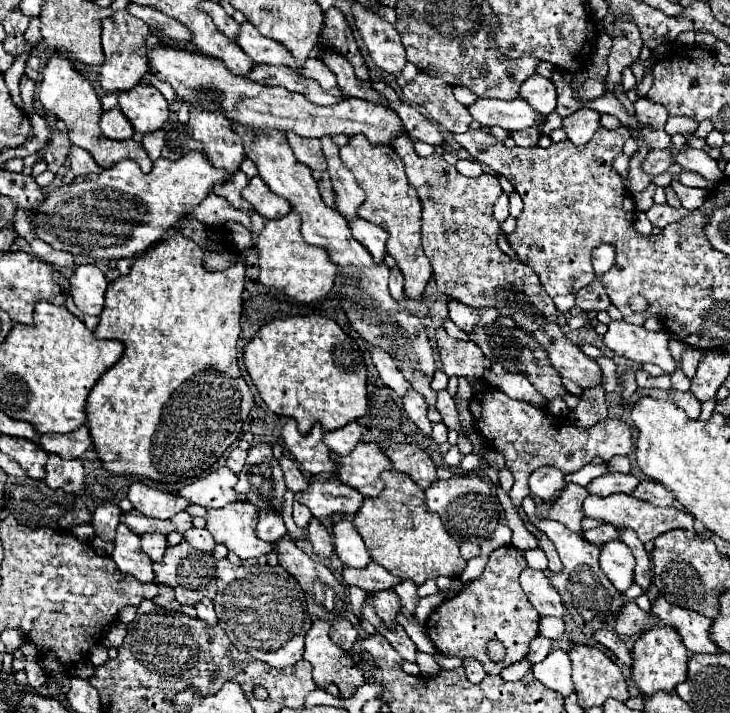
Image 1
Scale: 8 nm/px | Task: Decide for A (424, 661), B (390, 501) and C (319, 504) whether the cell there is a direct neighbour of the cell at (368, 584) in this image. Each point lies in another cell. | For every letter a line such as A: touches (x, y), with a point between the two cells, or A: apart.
A: apart
B: touches (386, 570)
C: apart

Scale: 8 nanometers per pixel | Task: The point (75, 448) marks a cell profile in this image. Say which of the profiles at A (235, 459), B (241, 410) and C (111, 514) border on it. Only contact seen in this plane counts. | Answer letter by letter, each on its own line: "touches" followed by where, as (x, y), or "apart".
A: apart
B: touches (89, 435)
C: apart

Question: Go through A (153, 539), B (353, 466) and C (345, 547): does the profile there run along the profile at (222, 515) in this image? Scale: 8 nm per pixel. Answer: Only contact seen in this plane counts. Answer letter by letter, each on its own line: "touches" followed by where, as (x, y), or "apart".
A: apart
B: apart
C: apart

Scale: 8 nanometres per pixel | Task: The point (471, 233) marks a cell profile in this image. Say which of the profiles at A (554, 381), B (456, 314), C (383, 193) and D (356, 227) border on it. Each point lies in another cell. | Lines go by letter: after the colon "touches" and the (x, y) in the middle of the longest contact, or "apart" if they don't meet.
A: touches (543, 348)
B: touches (474, 306)
C: touches (421, 210)
D: apart

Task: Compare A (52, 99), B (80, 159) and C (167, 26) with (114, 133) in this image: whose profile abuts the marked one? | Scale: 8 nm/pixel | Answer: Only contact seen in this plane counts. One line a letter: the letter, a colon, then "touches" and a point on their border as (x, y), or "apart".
A: touches (108, 137)
B: apart
C: apart

